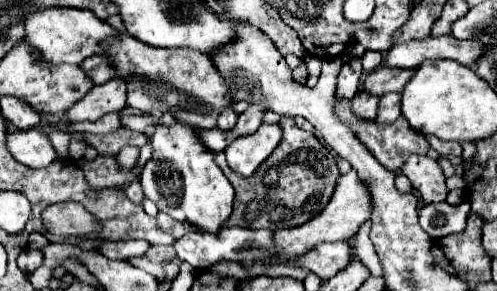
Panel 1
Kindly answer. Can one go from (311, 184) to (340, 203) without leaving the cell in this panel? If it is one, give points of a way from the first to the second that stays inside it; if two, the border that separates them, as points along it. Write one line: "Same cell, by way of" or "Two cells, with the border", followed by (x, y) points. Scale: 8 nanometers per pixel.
Two cells, with the border (302, 226), (327, 207), (337, 187), (337, 180), (342, 175)

